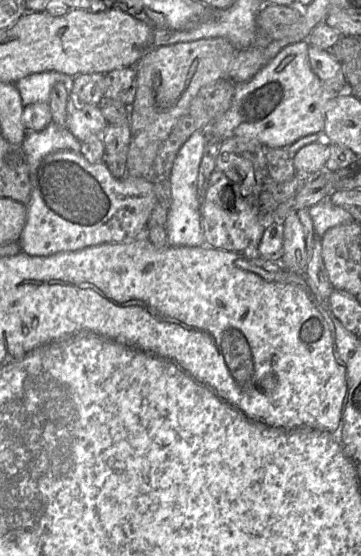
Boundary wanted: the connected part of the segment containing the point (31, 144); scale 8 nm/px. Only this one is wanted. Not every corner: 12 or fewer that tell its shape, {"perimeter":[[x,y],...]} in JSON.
{"perimeter":[[53,122],[26,131],[22,147],[31,184],[40,162],[60,150],[81,153],[67,126]]}

